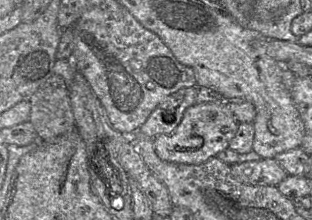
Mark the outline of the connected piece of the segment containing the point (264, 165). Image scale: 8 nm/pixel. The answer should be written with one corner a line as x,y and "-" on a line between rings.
267,158
230,165
232,177
238,182
252,186
276,186
286,178
287,173
275,161

